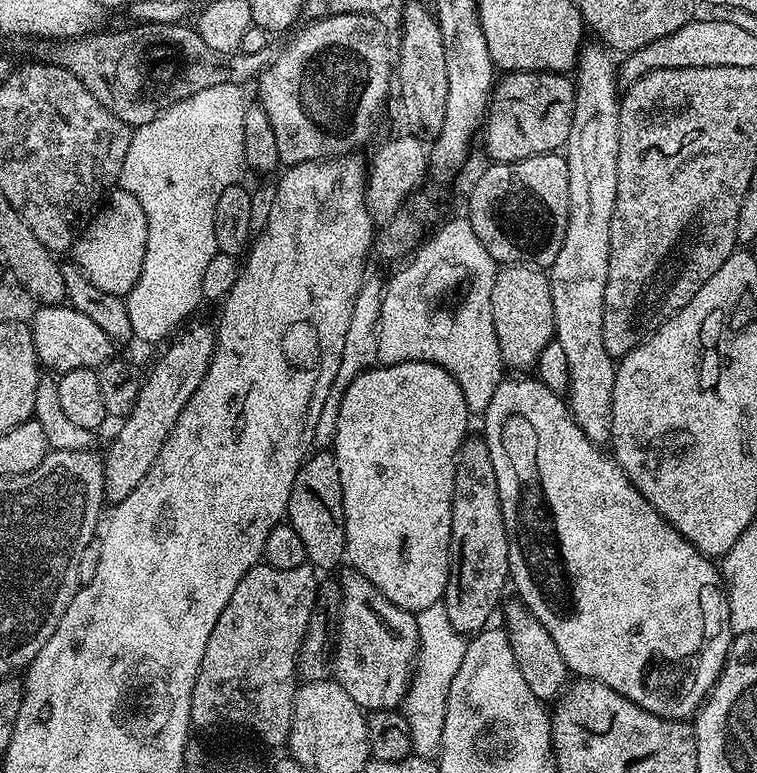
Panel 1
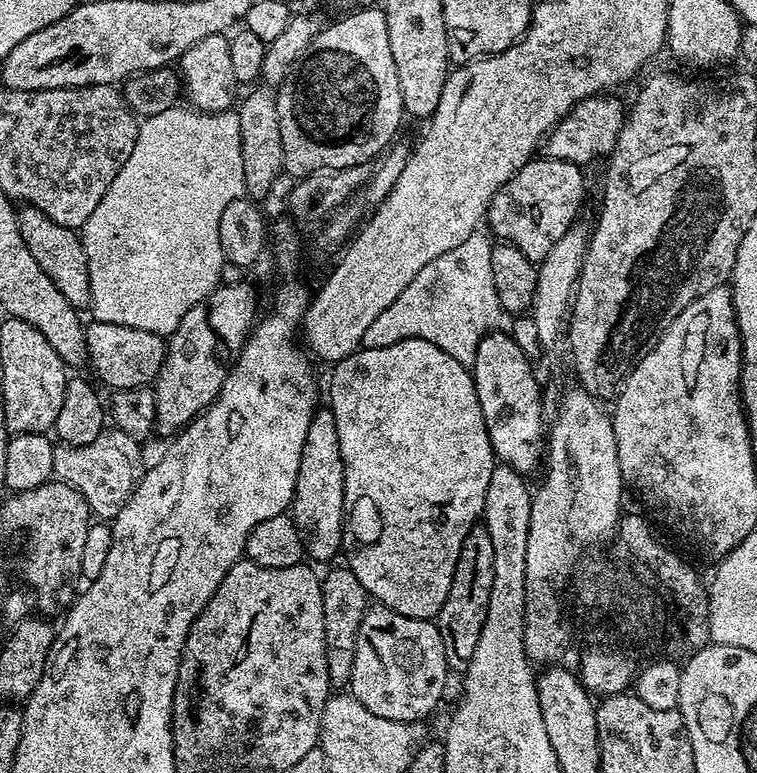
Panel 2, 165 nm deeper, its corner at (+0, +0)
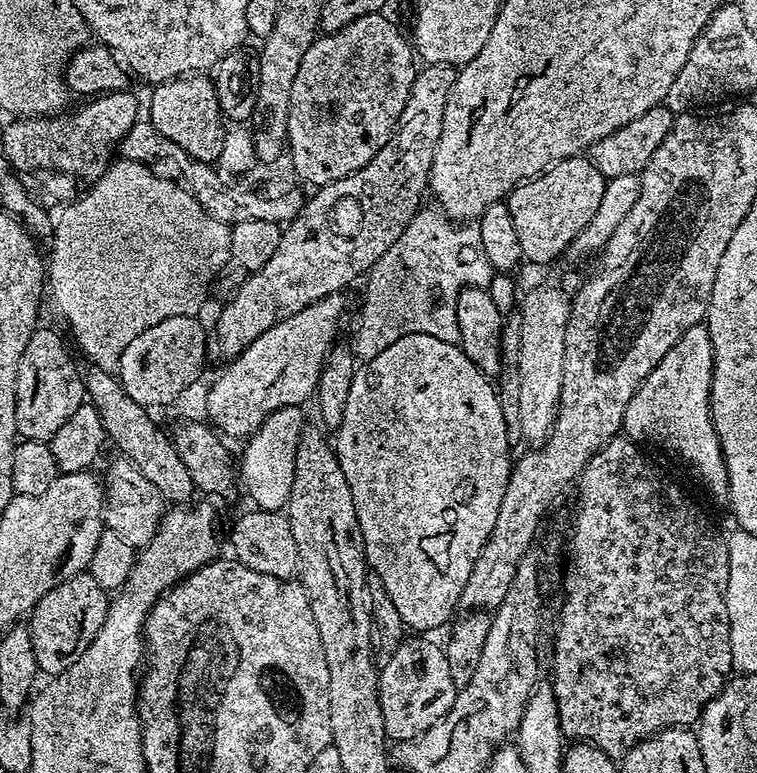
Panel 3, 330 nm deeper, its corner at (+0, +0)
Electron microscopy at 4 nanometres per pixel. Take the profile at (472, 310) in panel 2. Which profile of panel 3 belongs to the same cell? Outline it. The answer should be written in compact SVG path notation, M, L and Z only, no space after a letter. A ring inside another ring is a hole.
M421 207L406 230L402 230L398 242L366 273L368 289L356 333L350 339L357 361L375 358L390 342L398 342L406 334L430 334L430 338L459 344L456 303L461 290L484 290L492 281L494 273L484 257L479 231L472 226L457 226L432 208Z

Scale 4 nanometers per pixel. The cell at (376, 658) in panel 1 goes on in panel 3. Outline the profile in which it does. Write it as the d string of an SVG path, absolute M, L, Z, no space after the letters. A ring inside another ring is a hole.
M408 638L397 648L391 649L388 661L383 661L378 672L378 683L376 686L377 699L380 700L382 722L384 723L384 734L389 741L399 742L401 740L415 740L417 736L430 730L439 720L452 708L456 697L457 688L450 678L450 666L446 666L446 658L439 647L427 644L424 638Z

